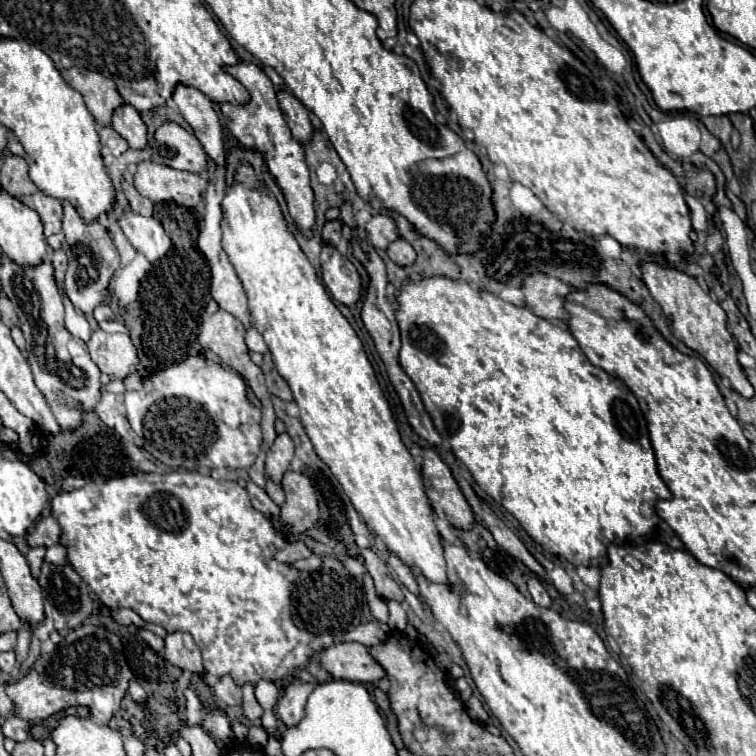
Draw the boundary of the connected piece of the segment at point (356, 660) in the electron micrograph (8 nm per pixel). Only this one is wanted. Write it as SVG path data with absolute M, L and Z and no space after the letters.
M355 641L333 643L317 653L319 665L333 675L333 679L375 683L385 677L385 671L367 653L367 647Z

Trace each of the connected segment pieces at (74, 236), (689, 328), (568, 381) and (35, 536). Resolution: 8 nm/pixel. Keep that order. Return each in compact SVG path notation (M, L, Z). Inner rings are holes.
M63 201L63 213L65 213L63 233L67 239L65 253L69 257L69 269L65 273L65 291L75 309L79 309L83 313L91 313L97 305L109 303L107 285L109 285L115 269L119 267L119 251L117 251L109 231L103 225L99 225L99 221L89 223L83 217L79 217L79 213L73 209L73 205L69 201Z
M641 263L639 269L641 269L641 279L645 281L653 299L661 305L663 313L669 317L673 335L679 341L683 341L689 349L697 351L719 375L727 377L735 391L739 391L743 397L751 397L753 387L743 375L743 369L737 361L737 345L733 343L733 337L727 331L725 325L727 317L721 305L703 289L703 285L697 283L695 277L689 277L679 269L663 267L657 263Z
M443 275L423 277L421 281L407 279L405 285L397 291L395 301L397 301L395 317L397 317L399 329L401 329L399 363L401 363L403 371L409 375L409 379L415 383L415 387L423 399L425 411L429 413L437 433L449 443L451 451L469 469L469 473L473 475L477 485L483 491L487 491L497 503L501 503L535 541L539 541L549 553L559 555L573 565L593 563L599 567L605 561L609 543L623 543L625 537L629 537L633 533L635 533L637 543L645 543L655 535L657 525L659 525L655 503L659 499L669 499L671 493L657 473L655 453L649 443L645 417L643 417L633 393L617 377L591 365L569 331L565 331L553 323L547 323L545 319L533 315L527 307L511 305L493 293L475 291L465 281L453 281Z
M43 517L39 523L35 523L35 527L27 533L27 545L29 547L51 547L59 541L59 525L57 521L53 521L53 517Z

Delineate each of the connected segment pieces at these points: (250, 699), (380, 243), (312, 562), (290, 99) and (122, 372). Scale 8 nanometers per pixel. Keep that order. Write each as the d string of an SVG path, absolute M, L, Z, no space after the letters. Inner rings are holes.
M251 683L243 685L243 711L245 711L247 719L259 719L263 715L263 709L261 709L261 705L255 699Z
M377 213L377 215L373 215L373 219L365 227L367 227L367 233L369 233L369 241L377 249L387 249L395 239L399 239L397 223L389 215Z
M311 555L309 559L303 559L303 561L295 561L295 563L291 563L291 567L299 569L299 571L315 571L315 569L321 567L321 559L315 557L315 555Z
M285 89L277 91L277 101L279 101L279 107L281 107L283 115L285 115L287 127L291 129L293 137L297 137L303 143L309 141L311 131L313 131L313 125L309 121L307 107L297 97L293 97L293 93L289 93Z
M101 329L91 333L87 341L89 355L101 373L125 379L129 369L137 365L137 349L133 347L127 333L105 333Z

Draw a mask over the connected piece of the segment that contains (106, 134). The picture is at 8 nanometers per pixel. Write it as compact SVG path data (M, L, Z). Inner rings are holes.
M109 125L107 127L101 127L99 137L101 137L101 147L103 147L105 153L111 153L111 155L119 157L123 151L129 149L127 141L113 127L109 127Z

